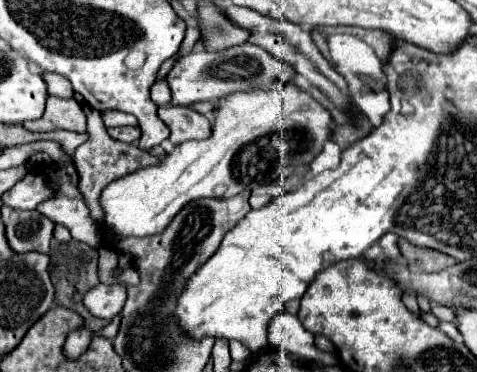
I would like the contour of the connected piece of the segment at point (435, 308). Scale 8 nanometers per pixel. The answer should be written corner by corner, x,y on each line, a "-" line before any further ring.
430,302
430,307
432,313
441,321
445,322
455,322
454,312
445,306
440,306
435,302

